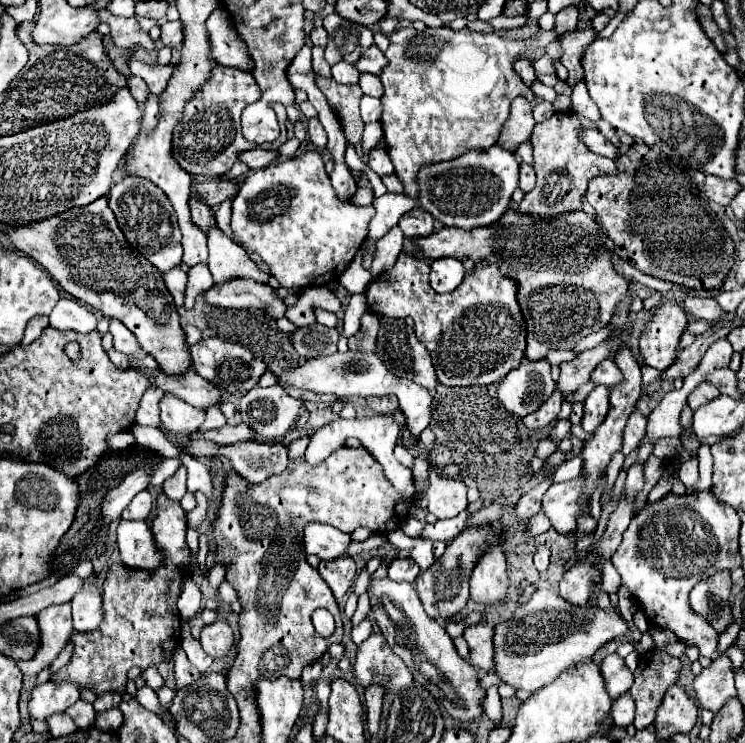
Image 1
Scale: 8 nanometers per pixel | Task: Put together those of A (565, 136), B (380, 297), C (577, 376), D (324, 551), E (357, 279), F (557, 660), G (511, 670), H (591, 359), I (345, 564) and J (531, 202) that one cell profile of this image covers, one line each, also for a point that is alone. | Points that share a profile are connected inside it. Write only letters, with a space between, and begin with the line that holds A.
A J
B
C H
D
E
F G
I

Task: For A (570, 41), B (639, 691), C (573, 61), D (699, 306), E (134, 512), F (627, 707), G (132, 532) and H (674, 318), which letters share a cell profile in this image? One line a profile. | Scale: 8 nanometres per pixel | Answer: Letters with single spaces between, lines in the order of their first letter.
A C
B
D
E
F
G
H

